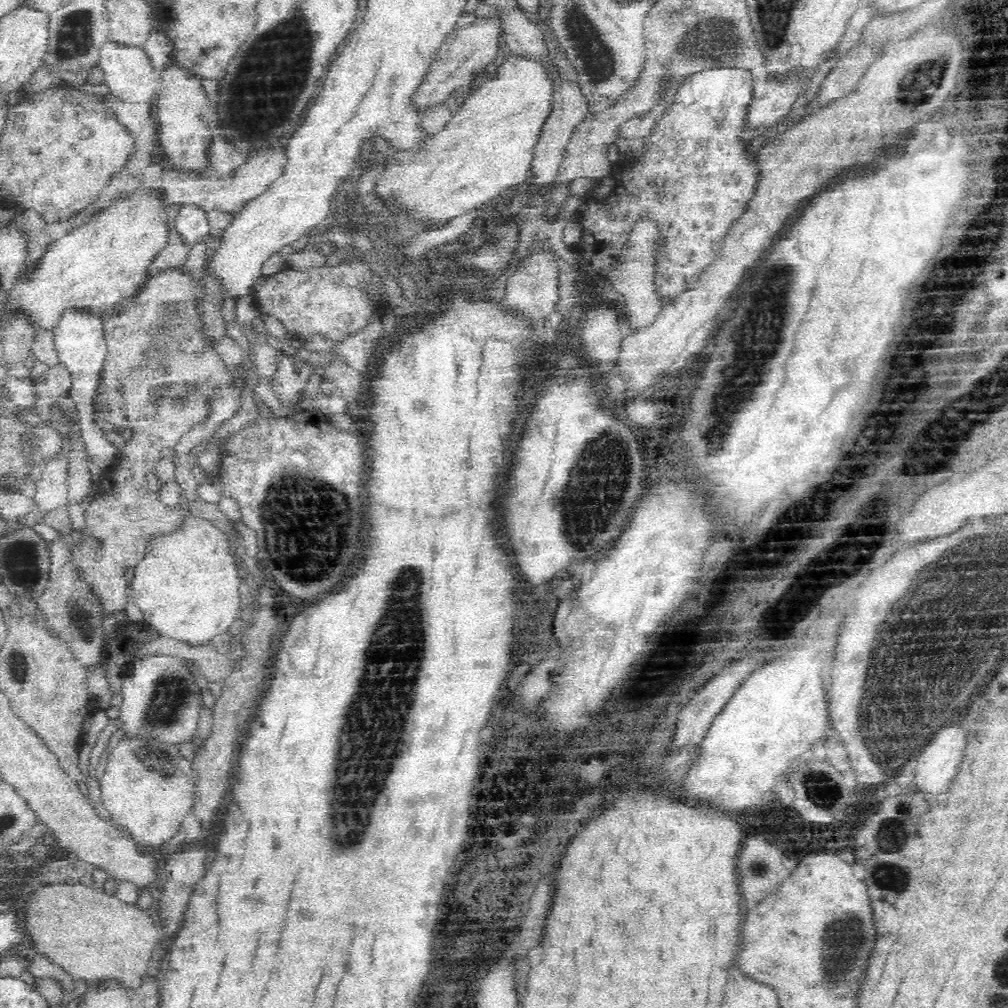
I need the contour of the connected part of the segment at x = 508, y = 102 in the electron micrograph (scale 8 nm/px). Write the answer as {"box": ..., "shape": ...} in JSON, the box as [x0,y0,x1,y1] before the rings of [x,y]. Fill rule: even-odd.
{"box":[374,54,554,234],"shape":[[[513,54],[498,67],[494,78],[470,93],[440,132],[424,136],[418,147],[396,149],[393,158],[386,159],[384,172],[378,173],[374,189],[380,200],[392,210],[391,216],[404,218],[394,222],[397,234],[402,234],[404,221],[412,221],[413,227],[422,230],[442,229],[448,220],[489,206],[494,200],[498,201],[510,186],[525,182],[542,126],[552,110],[554,87],[554,78],[546,72],[544,64]]]}

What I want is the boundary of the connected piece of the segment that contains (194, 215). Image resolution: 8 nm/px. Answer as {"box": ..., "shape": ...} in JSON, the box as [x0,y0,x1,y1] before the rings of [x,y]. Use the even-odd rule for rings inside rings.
{"box":[175,204,211,245],"shape":[[[183,204],[175,218],[175,229],[184,239],[184,243],[190,245],[200,244],[204,238],[211,234],[206,217],[207,211],[194,204]]]}

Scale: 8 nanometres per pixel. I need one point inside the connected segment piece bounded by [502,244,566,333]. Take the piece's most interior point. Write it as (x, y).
(534, 288)

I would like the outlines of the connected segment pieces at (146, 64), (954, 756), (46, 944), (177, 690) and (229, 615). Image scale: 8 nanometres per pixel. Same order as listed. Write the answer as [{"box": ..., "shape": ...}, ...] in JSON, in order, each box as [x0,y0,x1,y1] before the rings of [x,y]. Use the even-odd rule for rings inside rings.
[{"box":[98,41,160,103],"shape":[[[112,41],[104,43],[100,50],[98,66],[104,70],[103,84],[110,88],[111,97],[129,103],[150,103],[160,92],[157,71],[143,47],[121,45]]]},{"box":[915,724,968,794],"shape":[[[958,724],[956,728],[948,726],[934,734],[932,742],[918,756],[915,770],[917,792],[940,794],[952,786],[964,758],[968,730],[964,724]]]},{"box":[26,882,158,987],"shape":[[[50,882],[34,890],[26,900],[26,932],[32,940],[32,952],[46,955],[74,980],[85,980],[94,985],[104,979],[118,979],[126,987],[140,986],[145,972],[149,970],[148,958],[158,942],[157,923],[136,905],[128,905],[115,895],[108,895],[102,887],[86,884]]]},{"box":[119,655,201,745],"shape":[[[172,655],[137,658],[122,682],[123,701],[119,720],[124,736],[141,738],[158,745],[194,743],[201,707],[201,687],[189,670],[186,659]]]},{"box":[128,518,240,646],"shape":[[[186,518],[180,530],[164,536],[152,536],[145,550],[144,560],[136,566],[134,578],[129,580],[132,582],[129,585],[132,594],[129,591],[128,599],[140,608],[146,624],[153,625],[154,630],[165,637],[194,646],[211,641],[217,634],[223,635],[232,626],[240,610],[240,574],[234,560],[237,556],[230,552],[230,539],[221,528],[216,528],[204,518]]]}]

